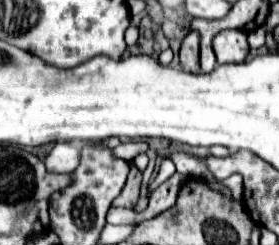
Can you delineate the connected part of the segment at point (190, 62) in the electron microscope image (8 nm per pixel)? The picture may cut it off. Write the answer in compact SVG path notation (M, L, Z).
M191 30L181 44L181 68L187 72L199 72L199 32Z

